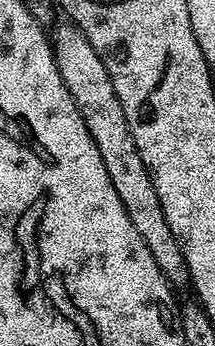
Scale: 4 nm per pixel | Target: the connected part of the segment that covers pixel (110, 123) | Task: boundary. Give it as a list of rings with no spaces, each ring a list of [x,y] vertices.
[[[59,22],[53,28],[54,35],[52,31],[54,60],[60,69],[60,77],[68,93],[72,93],[72,101],[76,101],[80,117],[84,117],[84,125],[88,125],[92,141],[96,141],[96,149],[100,149],[100,161],[104,161],[104,169],[108,169],[108,177],[112,177],[112,185],[116,185],[116,193],[120,201],[124,201],[124,209],[128,209],[128,218],[132,220],[136,233],[140,233],[144,245],[148,245],[152,261],[160,265],[160,273],[167,283],[175,288],[185,288],[190,282],[190,270],[172,229],[168,229],[168,217],[164,217],[160,197],[156,197],[156,185],[152,185],[152,177],[136,149],[136,141],[132,141],[132,133],[124,117],[124,105],[120,105],[120,97],[116,97],[112,77],[108,77],[108,69],[104,69],[100,53],[92,49],[92,41],[88,41],[73,22],[65,22]]]

